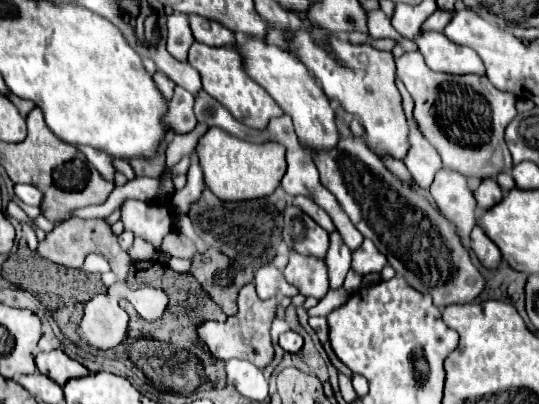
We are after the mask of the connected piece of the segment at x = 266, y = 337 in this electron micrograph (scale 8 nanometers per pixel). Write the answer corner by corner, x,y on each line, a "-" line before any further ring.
246,284
240,290
238,296
238,314
228,318
224,324
216,324
212,320
206,320
202,324
198,324
196,332
198,338
208,346
210,354
218,360
230,360
230,358
238,358
238,360
248,360
258,368
266,368
272,360
274,360
274,346
272,346
272,338
270,338
270,326
272,320
276,316
276,298
270,300
260,300
256,296
254,284

